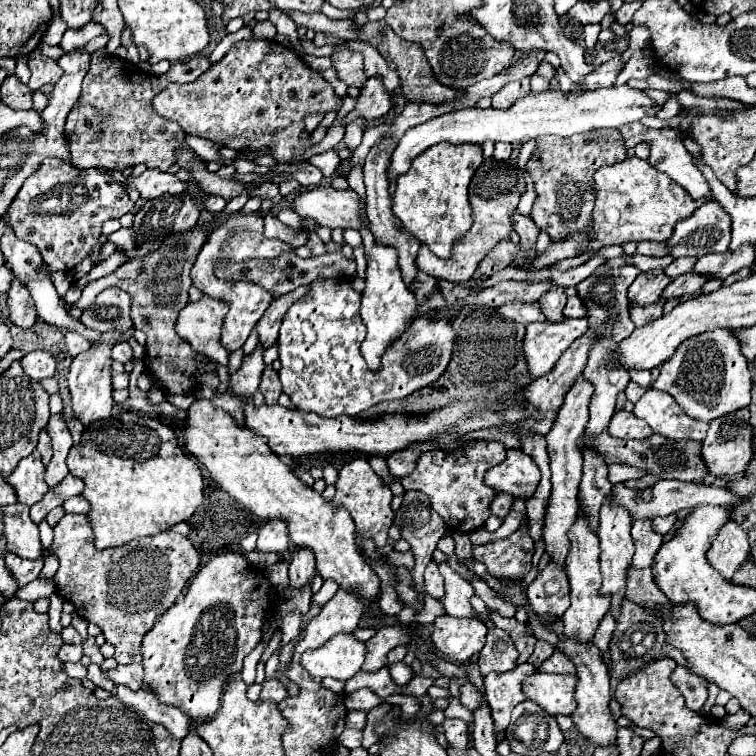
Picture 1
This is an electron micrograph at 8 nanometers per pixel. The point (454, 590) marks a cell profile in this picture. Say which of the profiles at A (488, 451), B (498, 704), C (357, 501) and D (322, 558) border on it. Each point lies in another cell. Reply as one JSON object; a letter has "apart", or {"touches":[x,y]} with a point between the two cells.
{"A":"apart","B":"apart","C":"apart","D":"apart"}

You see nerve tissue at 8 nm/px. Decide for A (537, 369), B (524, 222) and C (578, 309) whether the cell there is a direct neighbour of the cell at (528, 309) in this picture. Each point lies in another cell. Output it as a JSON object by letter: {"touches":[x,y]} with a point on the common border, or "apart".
{"A":{"touches":[535,321]},"B":"apart","C":"apart"}

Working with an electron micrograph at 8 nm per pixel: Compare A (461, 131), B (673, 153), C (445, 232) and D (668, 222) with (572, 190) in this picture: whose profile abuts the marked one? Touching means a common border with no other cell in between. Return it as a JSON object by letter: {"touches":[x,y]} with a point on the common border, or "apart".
{"A":{"touches":[558,135]},"B":{"touches":[623,138]},"C":"apart","D":{"touches":[594,201]}}

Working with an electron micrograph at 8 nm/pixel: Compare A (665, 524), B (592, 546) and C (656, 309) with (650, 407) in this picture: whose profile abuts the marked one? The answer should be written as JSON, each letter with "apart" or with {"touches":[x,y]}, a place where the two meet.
{"A":"apart","B":"apart","C":"apart"}

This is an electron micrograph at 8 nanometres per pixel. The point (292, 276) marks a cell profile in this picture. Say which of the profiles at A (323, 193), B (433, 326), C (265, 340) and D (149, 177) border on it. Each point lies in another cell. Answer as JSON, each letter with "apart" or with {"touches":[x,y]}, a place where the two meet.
{"A":"apart","B":{"touches":[329,277]},"C":{"touches":[290,291]},"D":"apart"}

